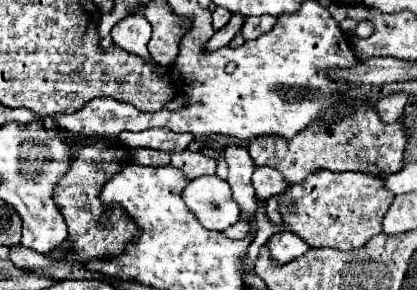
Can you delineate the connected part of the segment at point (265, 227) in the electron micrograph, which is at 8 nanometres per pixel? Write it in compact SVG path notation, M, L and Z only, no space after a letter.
M258 201L258 209L256 209L256 223L258 223L258 233L256 233L254 241L252 241L252 243L250 243L250 247L248 247L248 259L250 259L250 265L252 265L252 267L254 267L254 263L256 263L256 257L258 257L260 247L266 243L266 239L268 239L268 237L272 237L274 233L282 231L282 227L274 225L274 223L266 217L266 209L264 209L264 203L262 203L262 201Z

